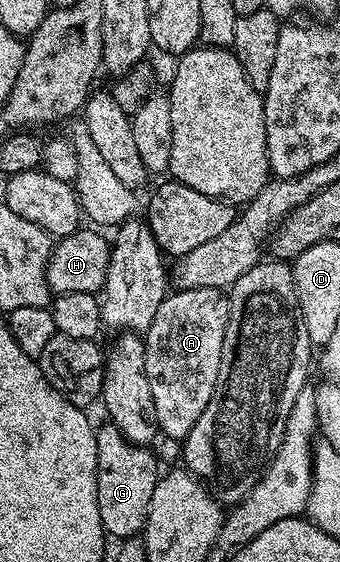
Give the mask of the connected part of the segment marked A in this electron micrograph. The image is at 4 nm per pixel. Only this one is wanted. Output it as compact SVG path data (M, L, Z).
M194 288L193 290L172 291L157 306L153 322L142 337L145 346L145 374L153 389L155 423L158 431L169 439L182 442L193 430L193 422L201 418L201 410L209 406L213 390L217 386L217 374L221 370L221 346L225 342L225 330L229 326L230 295L222 288Z

